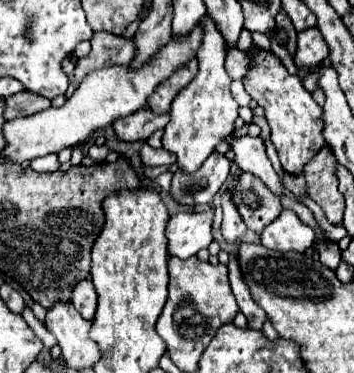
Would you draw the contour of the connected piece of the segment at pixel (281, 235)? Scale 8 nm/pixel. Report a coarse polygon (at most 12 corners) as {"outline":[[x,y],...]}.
{"outline":[[285,209],[261,233],[273,251],[307,251],[315,231]]}

